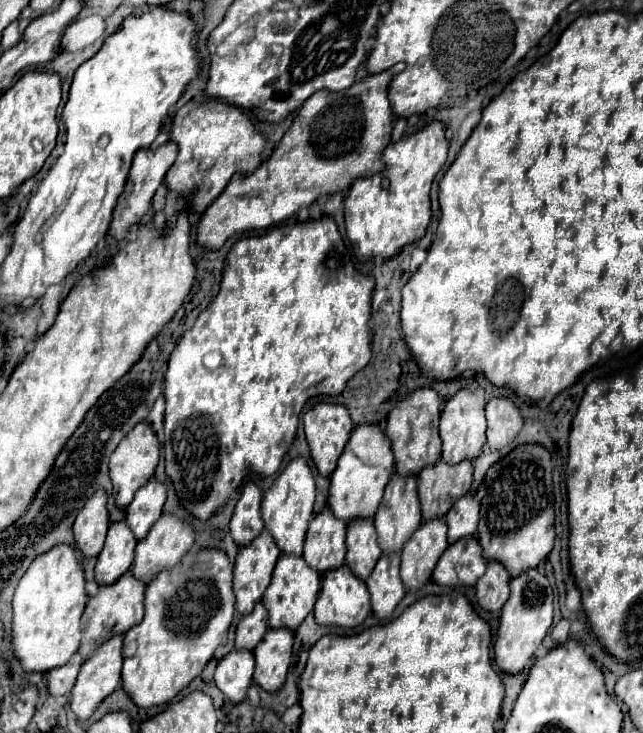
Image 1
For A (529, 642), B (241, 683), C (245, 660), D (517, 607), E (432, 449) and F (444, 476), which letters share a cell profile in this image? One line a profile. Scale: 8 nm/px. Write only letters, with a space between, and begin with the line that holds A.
A D
B C
E
F

